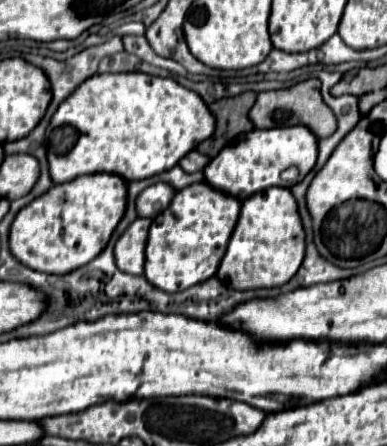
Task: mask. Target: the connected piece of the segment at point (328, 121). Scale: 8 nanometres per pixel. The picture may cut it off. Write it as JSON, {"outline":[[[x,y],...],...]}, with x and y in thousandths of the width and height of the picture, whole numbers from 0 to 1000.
{"outline":[[[798,175],[773,184],[742,202],[700,202],[669,206],[664,229],[643,251],[659,287],[711,287],[711,283],[793,283],[819,309],[845,309],[871,291],[871,265],[860,247],[829,220],[829,184],[819,175]]]}

